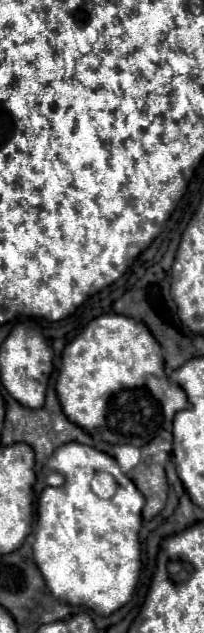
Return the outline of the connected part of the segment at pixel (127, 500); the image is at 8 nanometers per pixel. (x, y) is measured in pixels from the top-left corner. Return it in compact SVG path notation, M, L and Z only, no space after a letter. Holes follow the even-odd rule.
M66 443L60 449L52 453L48 459L48 469L56 471L64 477L64 485L60 487L44 487L44 491L38 497L38 523L36 523L36 541L34 541L34 559L36 565L46 581L46 587L50 593L68 603L68 605L84 605L96 611L98 615L110 615L118 611L122 605L128 603L128 599L134 593L134 587L138 583L138 573L140 573L140 541L138 541L138 531L142 527L142 507L144 507L144 497L136 489L136 485L118 469L116 461L102 453L96 451L88 445L80 443ZM98 471L108 471L116 477L118 481L118 501L112 499L100 499L94 495L90 489L90 481Z

